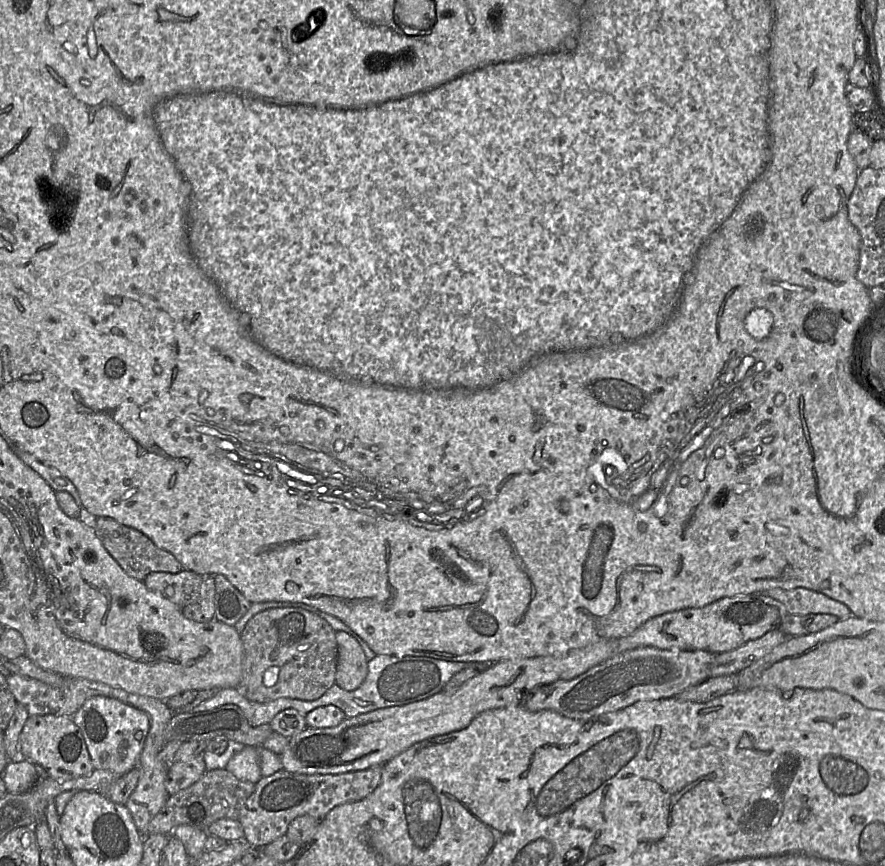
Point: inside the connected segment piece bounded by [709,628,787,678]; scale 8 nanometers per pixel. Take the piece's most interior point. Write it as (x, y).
(732, 662)

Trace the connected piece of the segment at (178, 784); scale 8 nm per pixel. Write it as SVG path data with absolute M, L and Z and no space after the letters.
M202 754L175 762L168 770L166 789L169 795L174 795L197 782L205 772L206 766Z

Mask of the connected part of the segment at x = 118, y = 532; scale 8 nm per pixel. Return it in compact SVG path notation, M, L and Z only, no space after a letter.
M97 517L94 532L119 566L137 580L144 581L151 572L178 573L183 570L181 563L170 552L156 546L139 530L120 524L113 518Z

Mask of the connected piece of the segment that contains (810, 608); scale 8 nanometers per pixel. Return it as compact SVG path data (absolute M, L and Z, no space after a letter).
M804 587L790 590L775 588L760 594L782 602L789 614L832 614L839 620L853 616L844 603Z

